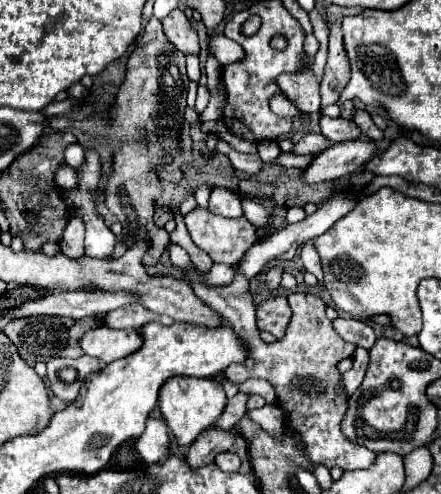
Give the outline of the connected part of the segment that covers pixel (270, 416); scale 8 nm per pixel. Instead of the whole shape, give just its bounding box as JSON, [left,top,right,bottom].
[248,404,284,442]

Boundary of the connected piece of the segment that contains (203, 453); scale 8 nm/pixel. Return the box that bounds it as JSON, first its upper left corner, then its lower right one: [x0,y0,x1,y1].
[186,428,236,470]

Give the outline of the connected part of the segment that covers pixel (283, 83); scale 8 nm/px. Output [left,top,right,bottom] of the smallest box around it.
[274,70,320,114]

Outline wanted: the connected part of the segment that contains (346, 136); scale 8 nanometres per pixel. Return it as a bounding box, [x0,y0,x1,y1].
[320,116,360,142]

